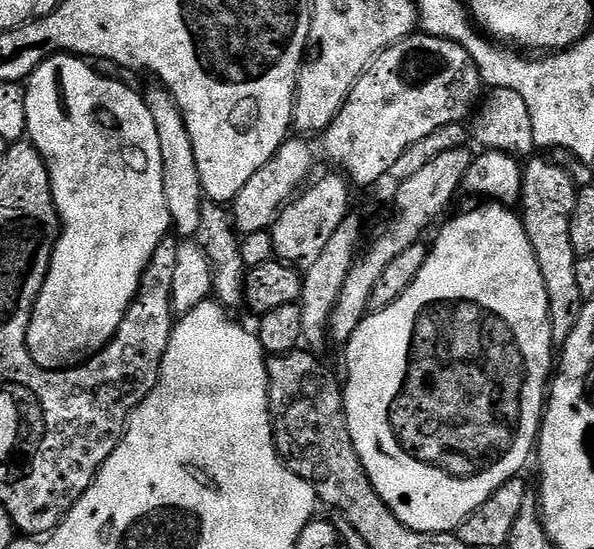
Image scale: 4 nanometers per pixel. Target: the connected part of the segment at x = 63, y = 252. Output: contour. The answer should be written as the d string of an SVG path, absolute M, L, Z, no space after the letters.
M62 53L40 63L29 76L25 87L27 139L45 159L57 216L61 218L61 234L57 237L49 272L33 306L33 316L27 329L27 349L34 361L48 371L63 371L66 367L78 366L93 358L112 341L127 309L133 304L133 298L141 288L142 273L147 269L157 246L171 231L171 213L167 209L167 197L163 197L163 153L159 153L159 133L155 133L155 120L151 117L151 109L147 109L144 98L121 82L120 78L103 77L84 58Z

